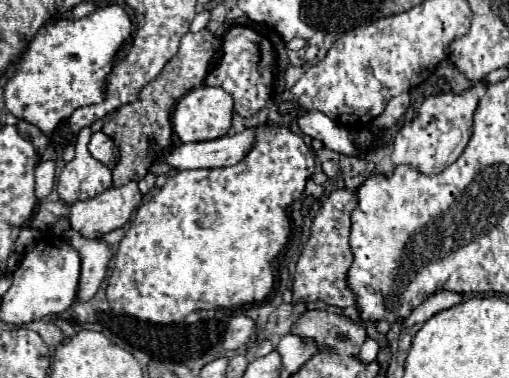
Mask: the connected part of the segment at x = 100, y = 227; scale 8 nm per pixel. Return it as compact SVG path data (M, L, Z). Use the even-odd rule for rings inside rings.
M128 182L120 188L112 186L94 198L74 202L70 206L70 226L84 238L98 238L98 234L122 228L140 202L142 194L136 182Z

